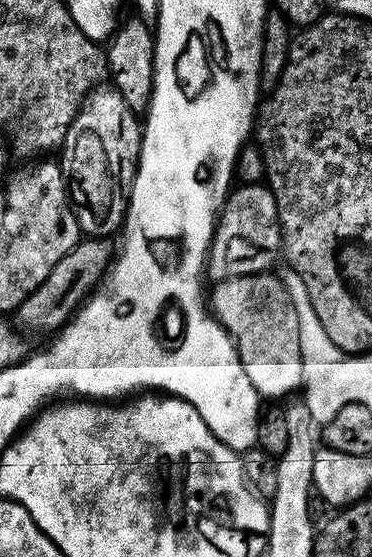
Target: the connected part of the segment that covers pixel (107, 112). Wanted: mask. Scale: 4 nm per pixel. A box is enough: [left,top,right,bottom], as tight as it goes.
[57,86,141,238]

